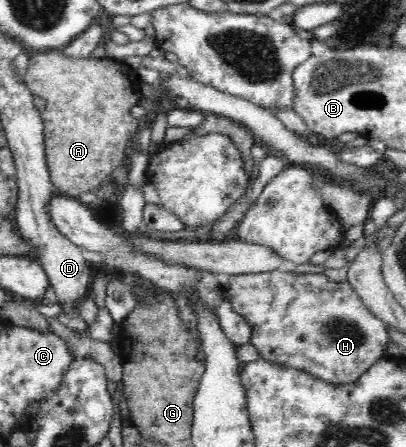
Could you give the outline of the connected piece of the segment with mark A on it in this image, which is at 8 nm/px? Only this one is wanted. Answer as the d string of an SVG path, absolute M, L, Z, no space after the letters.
M61 51L31 55L28 69L27 87L46 101L41 112L44 153L57 193L74 199L84 192L95 193L100 185L108 181L112 170L122 163L126 147L137 136L138 119L130 114L130 108L138 105L143 97L137 72L125 62L101 53L76 60L66 57Z

